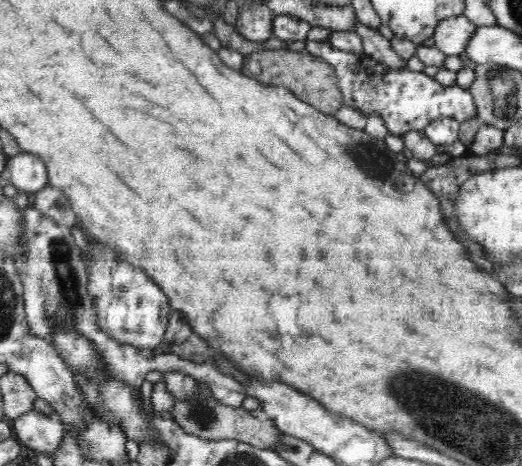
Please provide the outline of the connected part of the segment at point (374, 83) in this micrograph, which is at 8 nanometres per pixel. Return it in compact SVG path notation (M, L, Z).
M326 39L305 40L305 47L309 54L318 56L333 66L339 89L345 97L344 105L352 106L364 114L373 111L381 113L388 131L392 134L402 136L407 132L421 132L429 123L443 117L463 122L478 115L472 93L457 83L444 86L433 76L411 71L409 67L390 68L389 64L379 63L364 54L357 57L357 53L335 49Z

